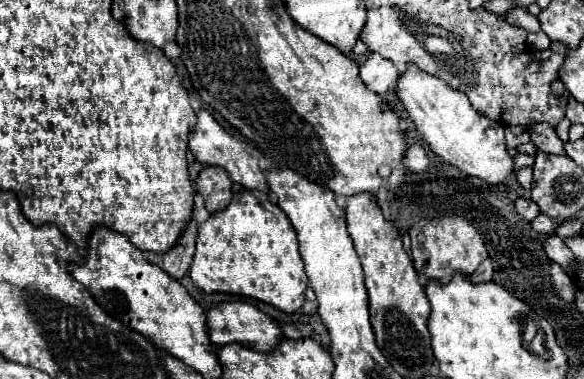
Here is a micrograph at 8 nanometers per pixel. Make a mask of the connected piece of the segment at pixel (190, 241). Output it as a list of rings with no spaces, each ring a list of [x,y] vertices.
[[[189,219],[179,235],[177,245],[171,247],[167,253],[147,253],[147,261],[161,267],[171,277],[181,279],[191,265],[195,253],[195,239],[197,239],[197,221]]]

